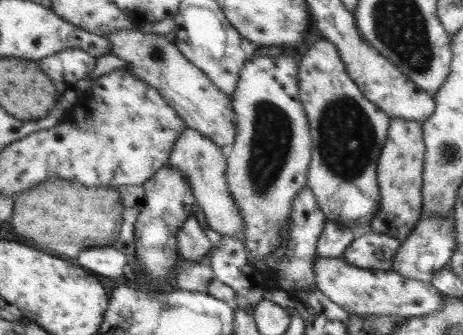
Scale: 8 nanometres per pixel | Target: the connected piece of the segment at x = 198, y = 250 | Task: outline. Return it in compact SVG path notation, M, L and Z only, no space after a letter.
M194 211L176 234L177 248L183 261L206 260L213 248L212 242L206 236L204 222L197 211Z

